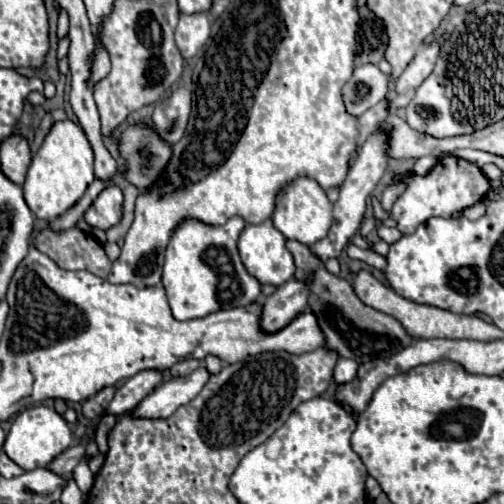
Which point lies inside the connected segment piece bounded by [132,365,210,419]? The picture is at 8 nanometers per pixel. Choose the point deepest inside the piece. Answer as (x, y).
(164, 400)

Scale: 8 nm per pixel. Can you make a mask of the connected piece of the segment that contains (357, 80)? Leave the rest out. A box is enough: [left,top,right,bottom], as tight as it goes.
[342,63,388,117]

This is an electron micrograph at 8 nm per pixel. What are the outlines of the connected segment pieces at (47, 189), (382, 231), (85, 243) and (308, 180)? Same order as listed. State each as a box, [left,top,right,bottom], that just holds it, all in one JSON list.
[[24,121,94,221],[378,225,402,243],[34,229,102,275],[272,175,332,245]]

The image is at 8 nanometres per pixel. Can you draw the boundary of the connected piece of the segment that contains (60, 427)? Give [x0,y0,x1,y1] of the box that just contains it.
[4,405,72,471]

